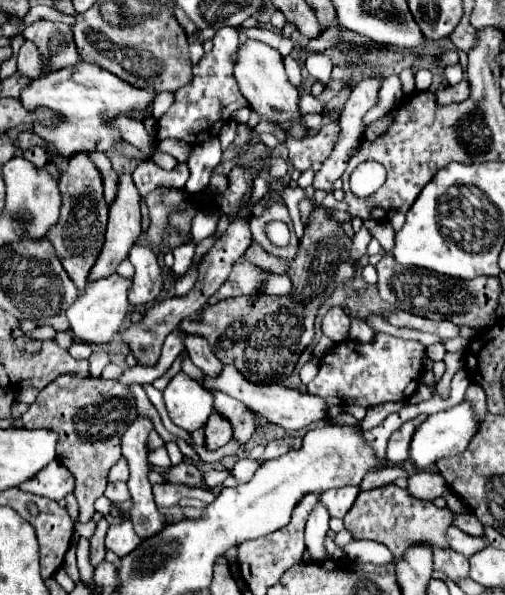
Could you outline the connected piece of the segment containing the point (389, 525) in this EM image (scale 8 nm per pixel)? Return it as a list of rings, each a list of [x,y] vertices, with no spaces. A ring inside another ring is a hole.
[[[388,484],[376,490],[360,492],[350,512],[344,516],[344,526],[356,540],[376,540],[390,548],[394,560],[400,560],[408,548],[426,544],[434,548],[450,548],[446,540],[446,528],[452,524],[452,512],[448,508],[436,508],[432,502],[414,498],[406,488]]]

